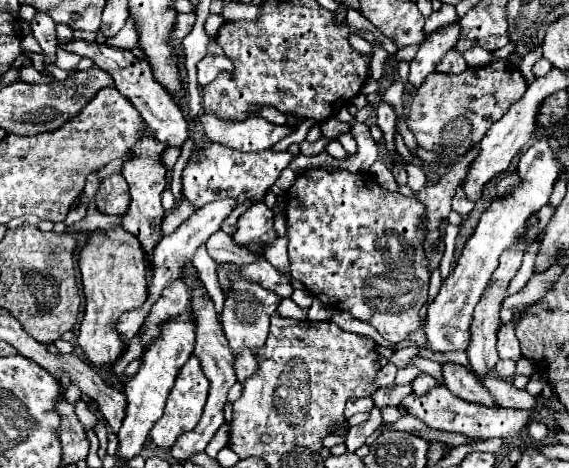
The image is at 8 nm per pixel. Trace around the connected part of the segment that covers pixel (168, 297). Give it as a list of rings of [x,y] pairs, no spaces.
[[[174,281],[170,283],[160,299],[152,305],[152,311],[142,327],[142,341],[144,341],[144,349],[146,345],[150,345],[150,341],[158,335],[158,325],[170,317],[176,317],[178,313],[182,313],[182,309],[186,309],[190,305],[190,297],[188,297],[188,289],[184,285],[184,281]]]

